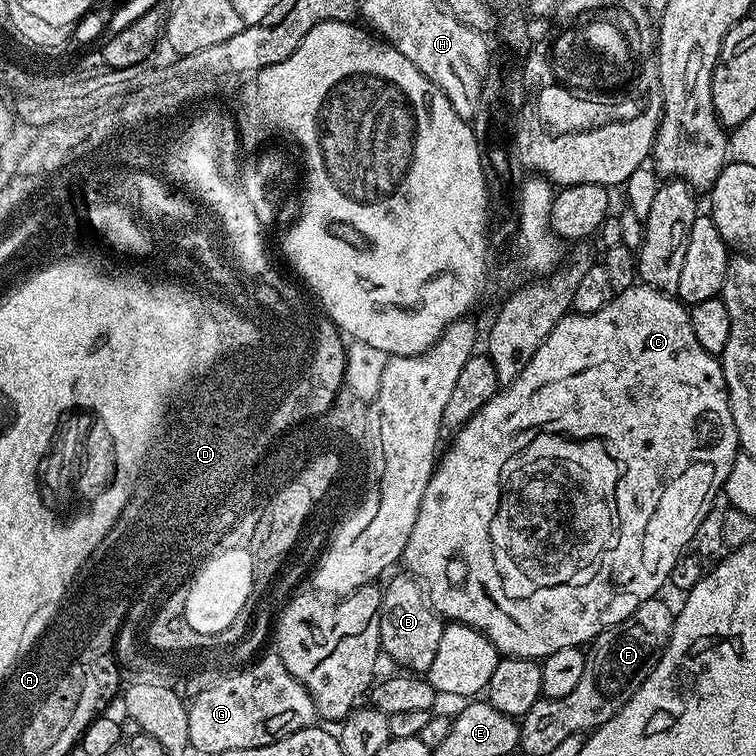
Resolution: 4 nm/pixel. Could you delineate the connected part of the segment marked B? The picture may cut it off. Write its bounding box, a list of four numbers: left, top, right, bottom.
[380,575,445,674]

